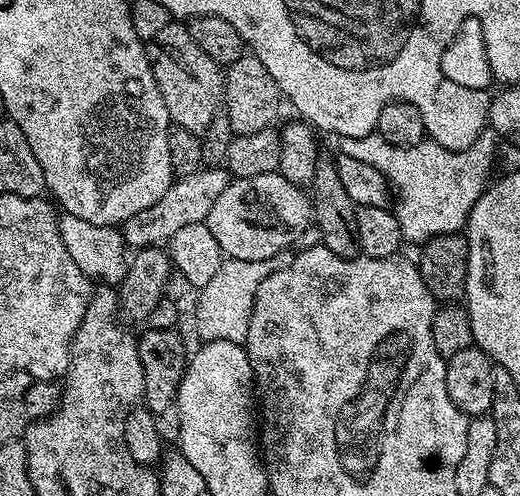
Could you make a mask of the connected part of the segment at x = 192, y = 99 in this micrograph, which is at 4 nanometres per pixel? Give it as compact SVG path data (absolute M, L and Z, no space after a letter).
M183 23L166 25L158 35L146 42L147 58L153 71L153 79L161 91L161 99L171 117L172 126L190 133L203 134L213 115L224 104L224 70L197 43L193 43L190 28Z

